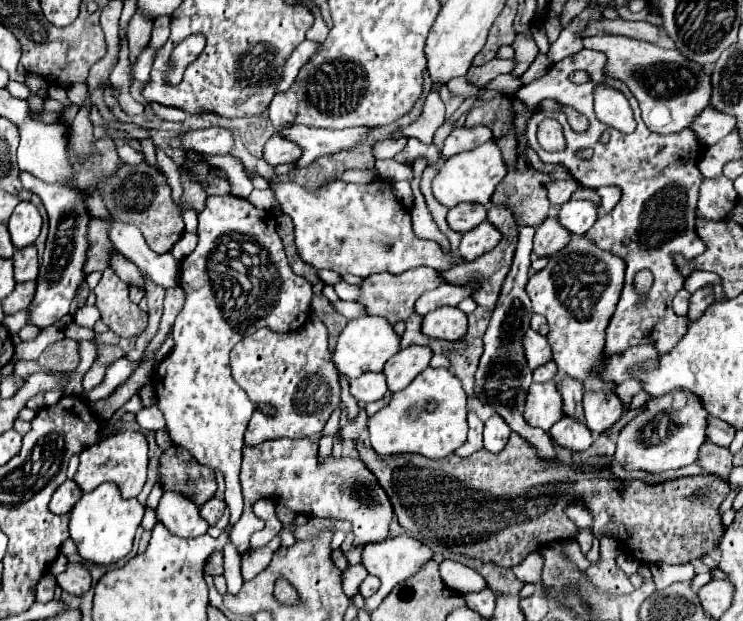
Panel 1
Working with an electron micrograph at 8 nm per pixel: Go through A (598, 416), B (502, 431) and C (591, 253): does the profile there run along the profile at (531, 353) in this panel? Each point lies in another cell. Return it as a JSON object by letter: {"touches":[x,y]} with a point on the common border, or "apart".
{"A":"apart","B":"apart","C":{"touches":[550,347]}}

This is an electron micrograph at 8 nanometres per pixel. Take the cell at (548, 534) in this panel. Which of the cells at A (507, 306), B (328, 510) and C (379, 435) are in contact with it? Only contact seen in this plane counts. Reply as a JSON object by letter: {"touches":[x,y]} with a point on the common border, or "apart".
{"A":{"touches":[533,447]},"B":{"touches":[379,483]},"C":{"touches":[410,453]}}

